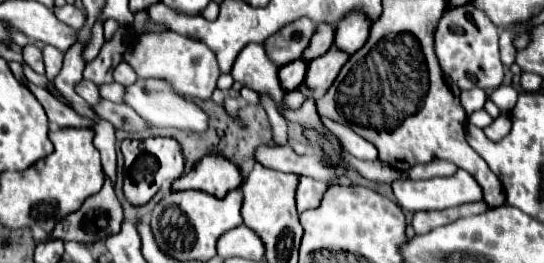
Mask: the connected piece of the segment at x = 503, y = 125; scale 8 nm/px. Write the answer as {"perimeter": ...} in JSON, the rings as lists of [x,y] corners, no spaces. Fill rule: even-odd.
{"perimeter":[[[497,116],[493,120],[493,124],[489,124],[485,128],[485,134],[491,138],[491,140],[503,140],[511,130],[511,120],[507,116]]]}

